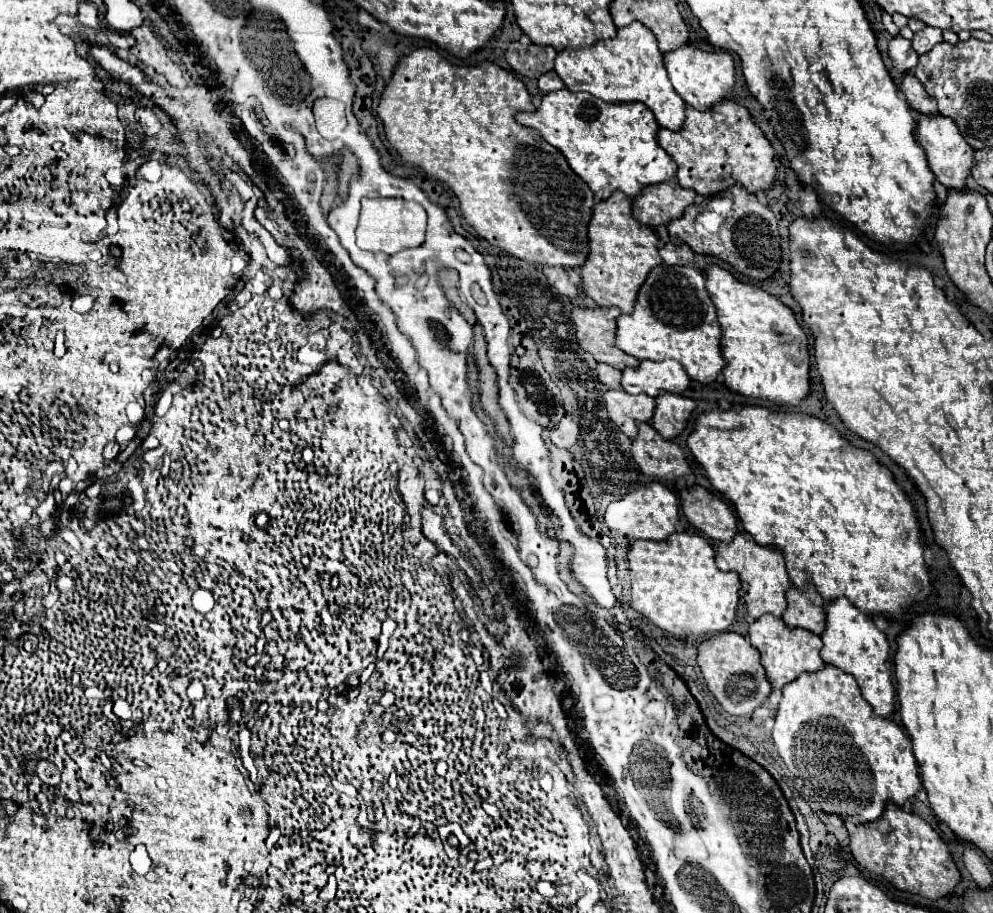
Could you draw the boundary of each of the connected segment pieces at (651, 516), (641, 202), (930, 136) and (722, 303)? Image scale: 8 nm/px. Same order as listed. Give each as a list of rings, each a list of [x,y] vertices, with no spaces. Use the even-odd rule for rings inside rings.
[[[650,482],[630,494],[626,494],[622,500],[612,502],[604,516],[610,530],[618,530],[628,538],[644,538],[644,540],[666,540],[670,534],[676,532],[676,524],[680,520],[680,508],[676,494],[660,484]]]
[[[676,180],[652,184],[644,188],[644,196],[638,196],[634,204],[634,216],[640,224],[648,224],[648,228],[666,226],[668,222],[680,218],[684,210],[694,204],[696,192],[682,188]]]
[[[920,114],[918,126],[916,126],[916,138],[926,152],[928,166],[934,172],[936,180],[948,190],[964,190],[966,178],[970,176],[970,168],[976,160],[974,160],[974,150],[966,144],[962,134],[958,132],[954,120],[946,116],[922,116]]]
[[[708,266],[706,286],[712,302],[718,308],[718,322],[722,326],[722,356],[728,362],[724,368],[724,382],[730,390],[758,400],[770,400],[774,406],[798,406],[810,392],[810,348],[808,336],[798,324],[794,312],[774,296],[766,294],[754,284],[738,282],[720,266]]]

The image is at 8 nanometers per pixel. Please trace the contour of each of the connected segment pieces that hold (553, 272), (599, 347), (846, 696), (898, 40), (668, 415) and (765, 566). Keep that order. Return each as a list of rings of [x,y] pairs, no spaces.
[[[544,268],[544,276],[548,278],[548,284],[552,288],[556,288],[562,296],[578,298],[578,288],[570,282],[566,270],[562,270],[562,268]]]
[[[576,308],[572,312],[574,324],[576,324],[576,336],[580,346],[590,352],[598,362],[610,364],[612,368],[624,370],[624,368],[638,368],[638,360],[634,356],[628,356],[616,348],[616,318],[620,316],[618,308]]]
[[[826,664],[820,672],[802,674],[792,684],[784,686],[782,700],[776,712],[774,744],[784,764],[788,764],[788,770],[804,782],[804,798],[810,800],[812,794],[822,794],[822,790],[826,790],[828,794],[834,794],[834,790],[836,794],[842,794],[842,820],[848,832],[854,830],[858,824],[878,820],[888,802],[902,806],[906,800],[922,790],[918,764],[914,760],[912,742],[908,740],[908,736],[896,722],[876,716],[872,706],[862,698],[856,680],[830,664]]]
[[[896,36],[896,38],[890,40],[888,56],[890,56],[892,64],[894,64],[894,70],[898,70],[900,74],[912,72],[914,66],[918,64],[918,54],[912,50],[910,40],[906,40],[902,36]]]
[[[662,392],[656,398],[656,402],[658,406],[650,424],[656,432],[660,432],[662,438],[674,440],[686,428],[690,414],[696,410],[696,402],[682,394],[670,394],[670,392]]]
[[[736,534],[730,544],[716,546],[716,564],[724,572],[736,572],[740,576],[740,596],[744,598],[746,610],[754,620],[758,620],[762,614],[774,614],[776,618],[782,616],[786,608],[786,592],[790,590],[792,582],[788,578],[784,556],[780,552],[768,546],[760,546],[744,534]]]

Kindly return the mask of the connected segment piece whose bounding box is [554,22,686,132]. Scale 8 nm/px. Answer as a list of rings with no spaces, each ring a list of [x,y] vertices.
[[[632,22],[630,26],[620,28],[616,36],[606,44],[598,42],[590,48],[568,48],[558,52],[554,70],[570,92],[588,92],[612,104],[642,102],[644,106],[648,106],[648,110],[654,112],[658,124],[672,132],[678,132],[684,124],[686,102],[670,84],[656,38],[640,22]]]

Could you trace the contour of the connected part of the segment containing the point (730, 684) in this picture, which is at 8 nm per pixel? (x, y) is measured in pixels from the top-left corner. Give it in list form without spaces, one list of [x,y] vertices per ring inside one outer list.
[[[724,632],[706,638],[698,646],[698,666],[702,670],[702,676],[706,680],[706,686],[714,694],[714,698],[720,702],[724,712],[732,716],[748,716],[764,704],[772,692],[772,686],[768,684],[764,676],[764,668],[760,664],[760,654],[754,650],[754,646],[740,634]]]

